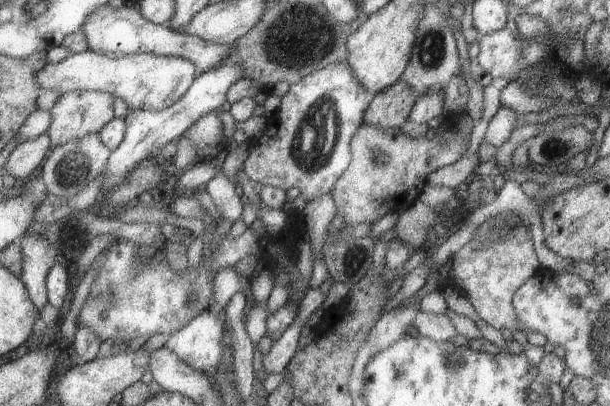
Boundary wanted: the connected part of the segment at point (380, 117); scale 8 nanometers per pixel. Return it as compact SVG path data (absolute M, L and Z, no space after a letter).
M397 80L372 97L363 112L362 123L379 129L399 128L408 119L415 100L413 89Z

